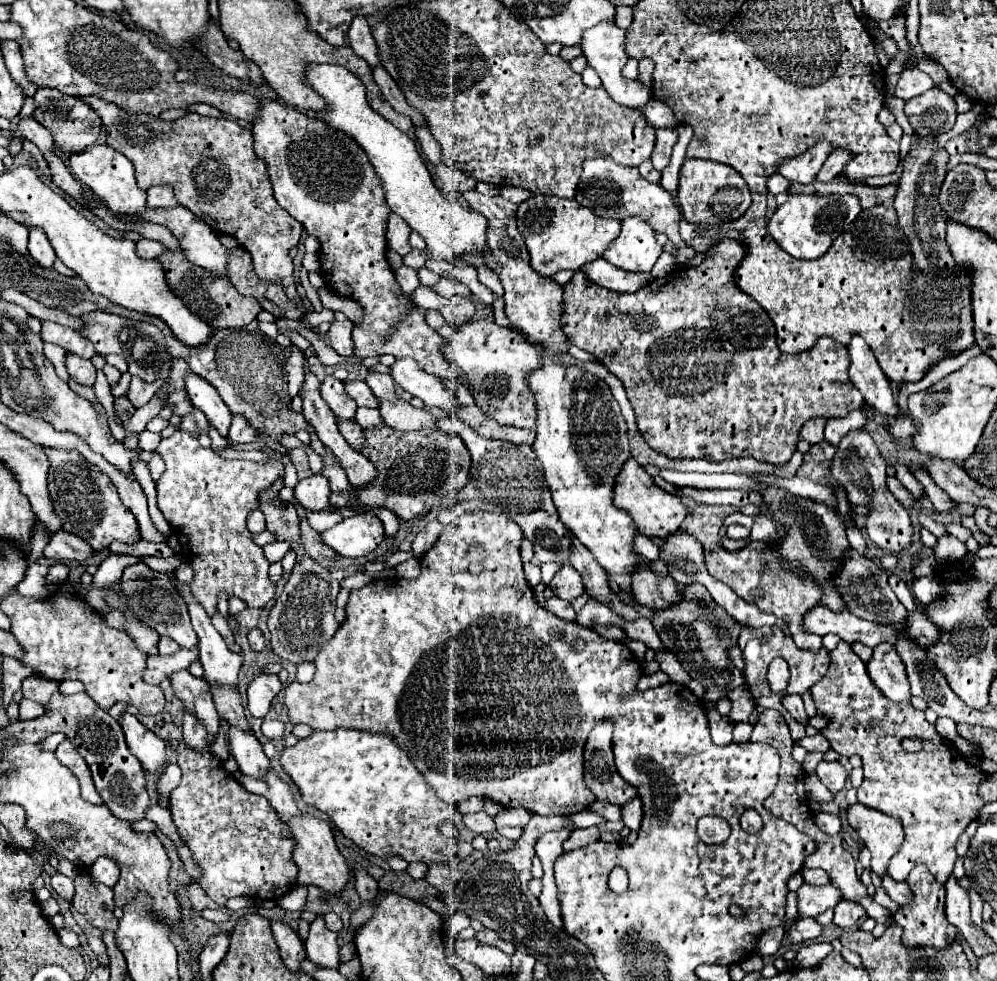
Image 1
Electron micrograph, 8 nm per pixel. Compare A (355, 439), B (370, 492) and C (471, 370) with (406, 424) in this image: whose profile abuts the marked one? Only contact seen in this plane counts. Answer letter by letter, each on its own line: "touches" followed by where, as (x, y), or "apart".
A: apart
B: touches (408, 430)
C: apart

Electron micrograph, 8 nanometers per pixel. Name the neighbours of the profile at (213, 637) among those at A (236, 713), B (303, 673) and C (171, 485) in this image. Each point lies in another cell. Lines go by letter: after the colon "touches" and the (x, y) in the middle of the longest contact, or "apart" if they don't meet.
A: touches (224, 685)
B: apart
C: touches (198, 601)

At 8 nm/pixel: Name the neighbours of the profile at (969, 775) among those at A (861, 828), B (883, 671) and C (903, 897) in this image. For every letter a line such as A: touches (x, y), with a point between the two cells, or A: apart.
A: touches (888, 816)
B: touches (880, 690)
C: touches (894, 879)

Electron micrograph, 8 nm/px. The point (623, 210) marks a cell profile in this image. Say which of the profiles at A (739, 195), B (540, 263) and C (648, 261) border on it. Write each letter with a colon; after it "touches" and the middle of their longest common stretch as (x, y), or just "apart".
A: touches (680, 206)
B: touches (594, 211)
C: touches (640, 218)

